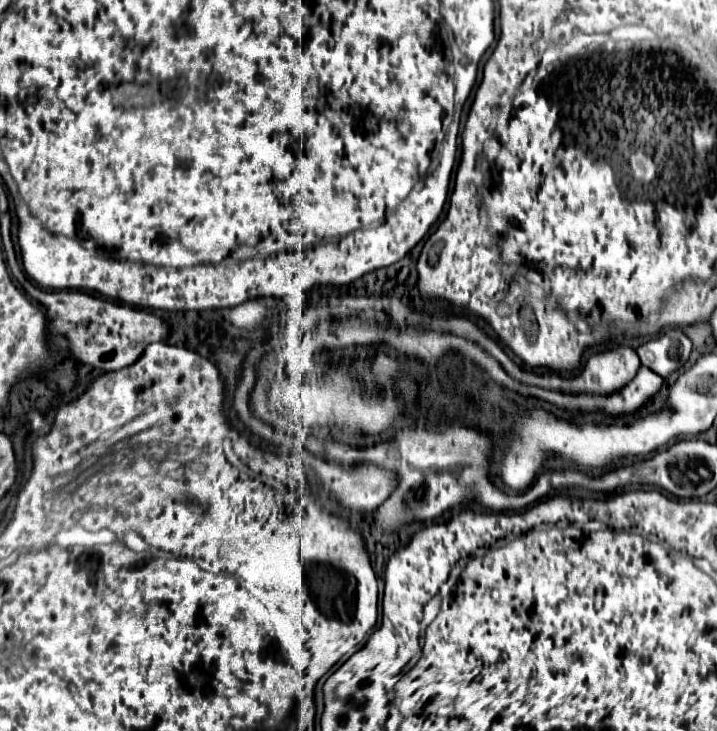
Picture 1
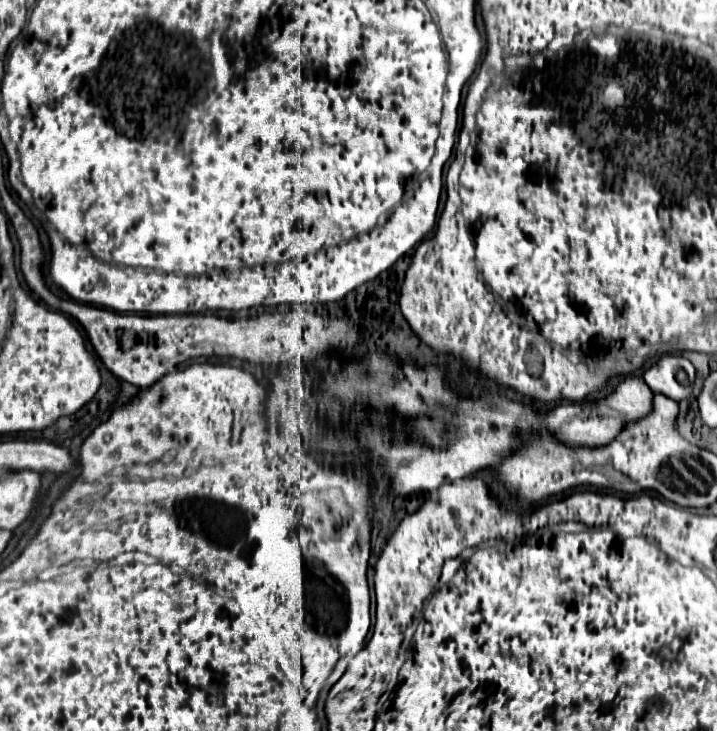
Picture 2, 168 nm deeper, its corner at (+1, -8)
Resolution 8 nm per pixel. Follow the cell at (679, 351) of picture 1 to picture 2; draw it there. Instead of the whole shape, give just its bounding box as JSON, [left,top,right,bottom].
[644,353,696,401]

